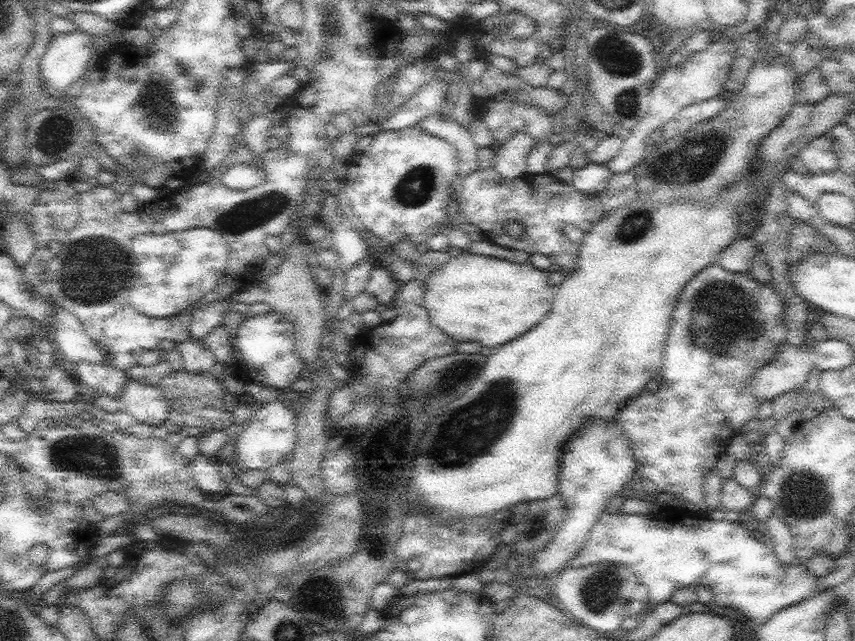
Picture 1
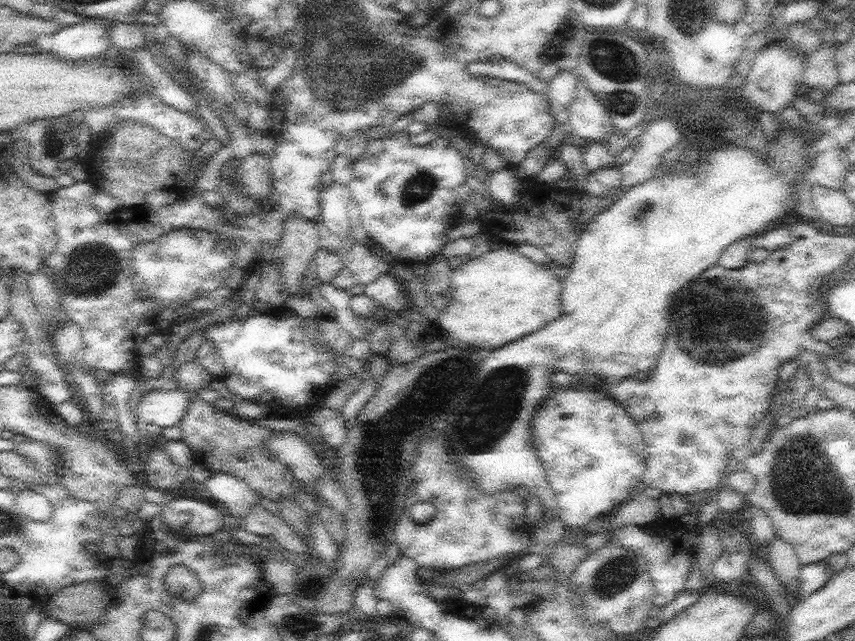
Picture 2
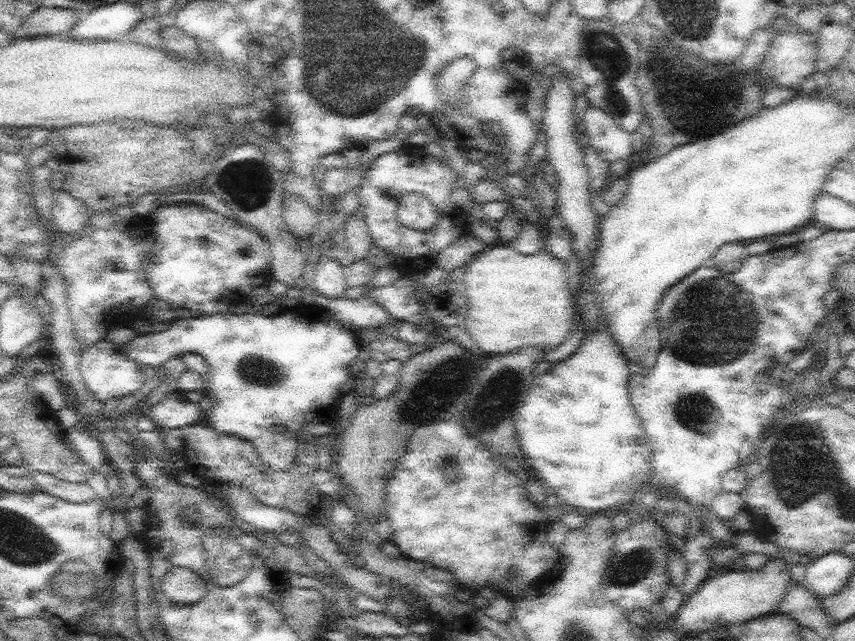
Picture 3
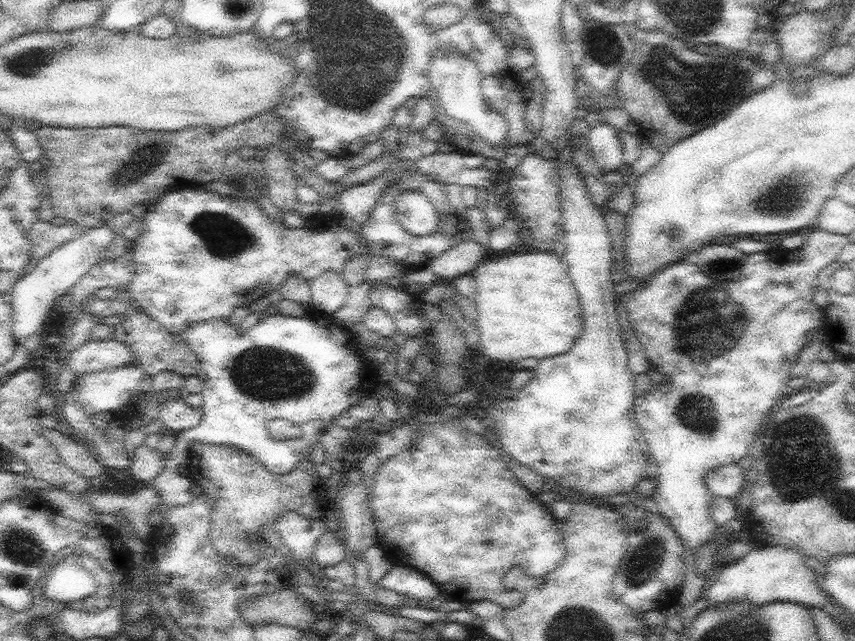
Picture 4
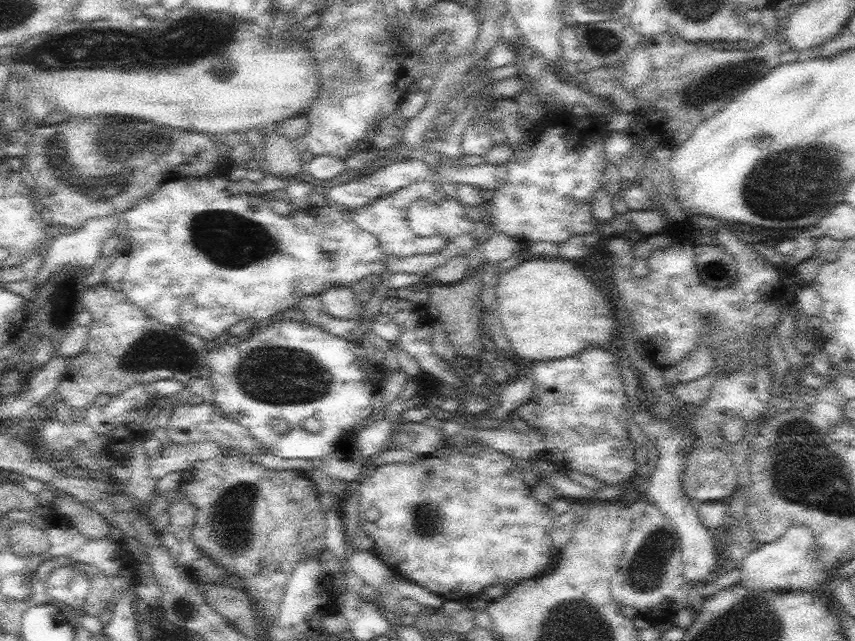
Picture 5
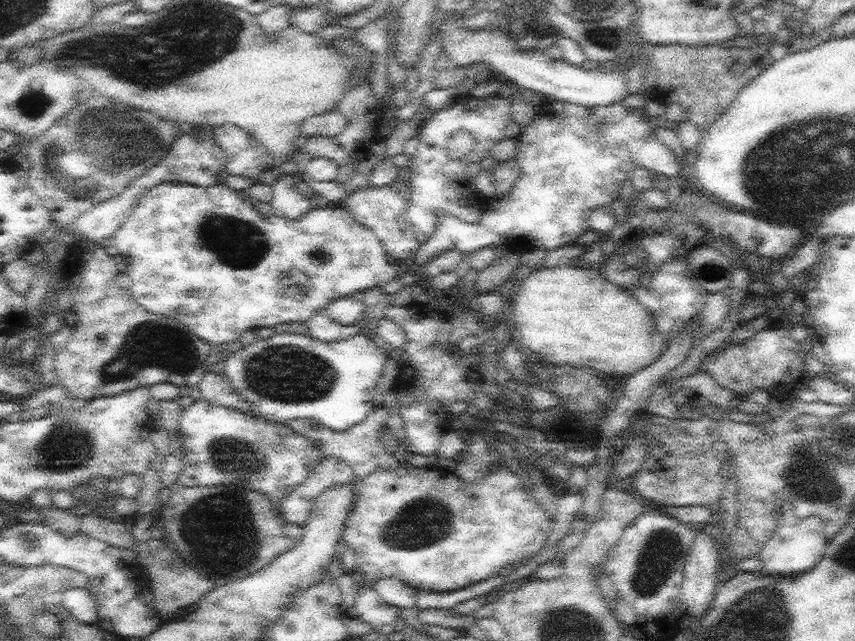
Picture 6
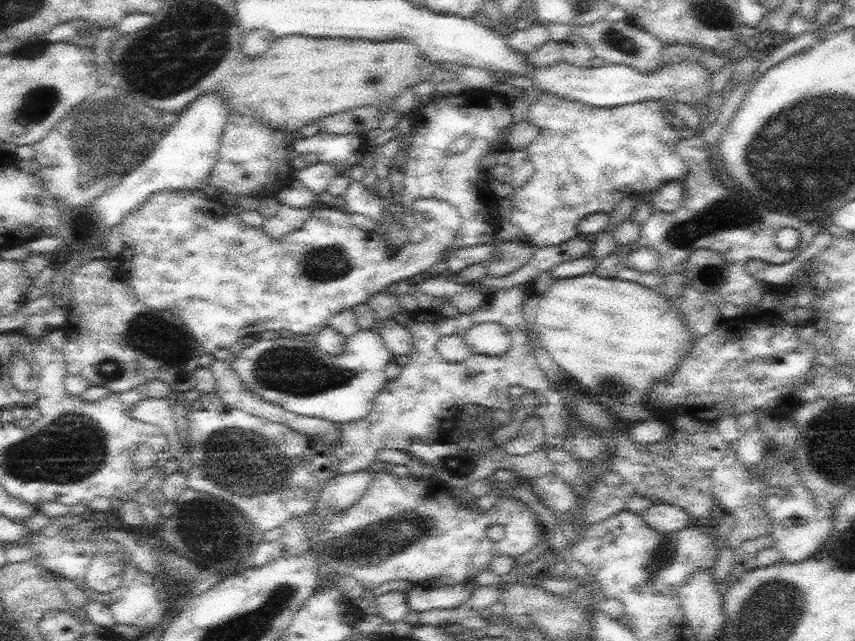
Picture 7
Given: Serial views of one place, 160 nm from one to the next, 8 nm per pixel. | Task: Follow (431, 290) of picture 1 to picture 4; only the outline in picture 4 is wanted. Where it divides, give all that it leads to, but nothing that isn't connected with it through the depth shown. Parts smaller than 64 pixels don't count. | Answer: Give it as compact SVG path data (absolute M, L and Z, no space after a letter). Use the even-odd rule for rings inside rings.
M536 248L520 250L514 254L486 260L471 272L476 282L474 298L478 318L477 330L482 352L492 360L520 362L522 358L548 359L566 354L580 338L584 327L583 308L577 288L569 273L565 257L560 258L554 251Z

